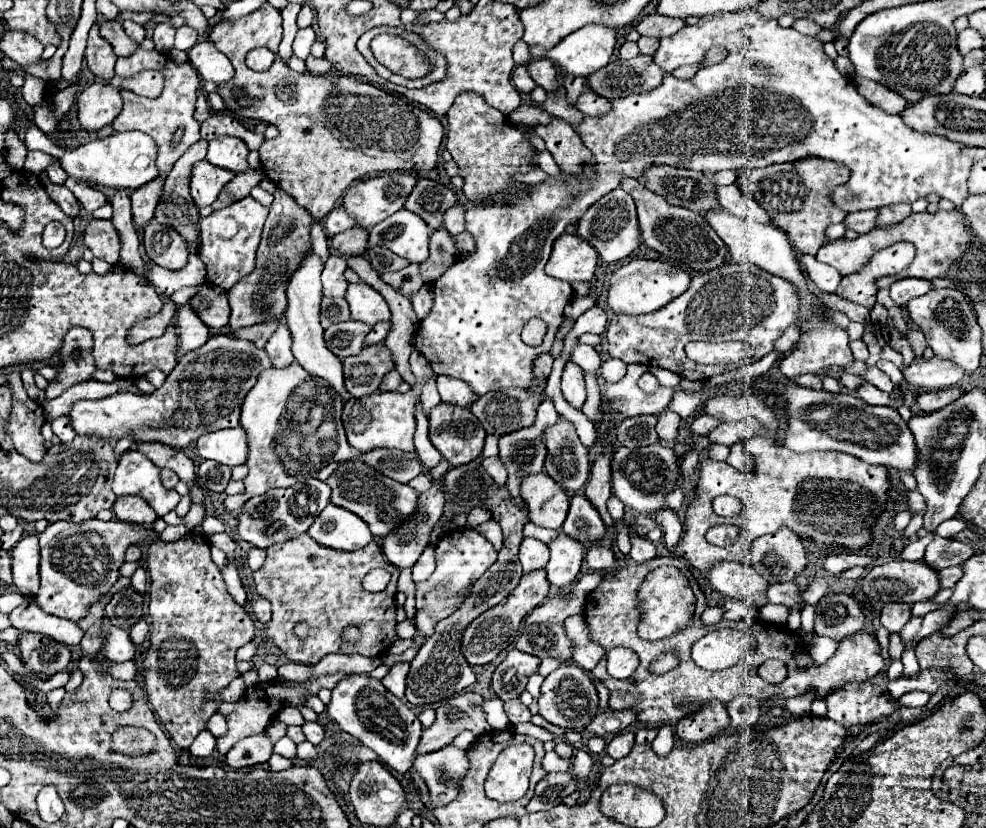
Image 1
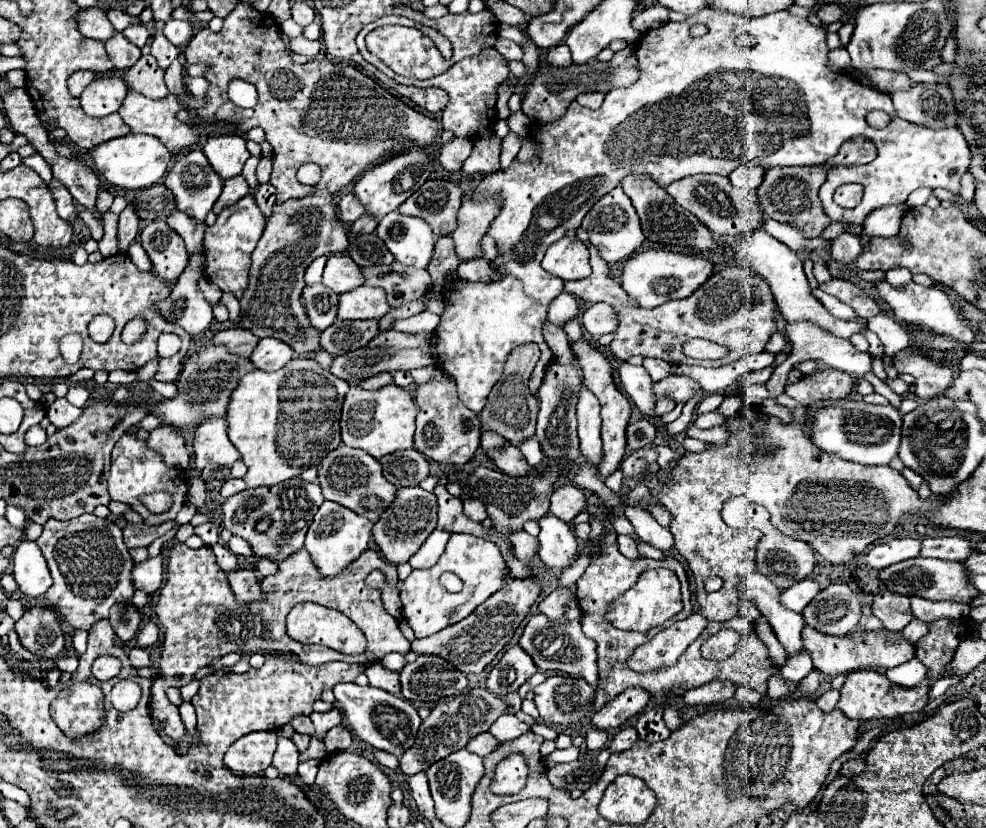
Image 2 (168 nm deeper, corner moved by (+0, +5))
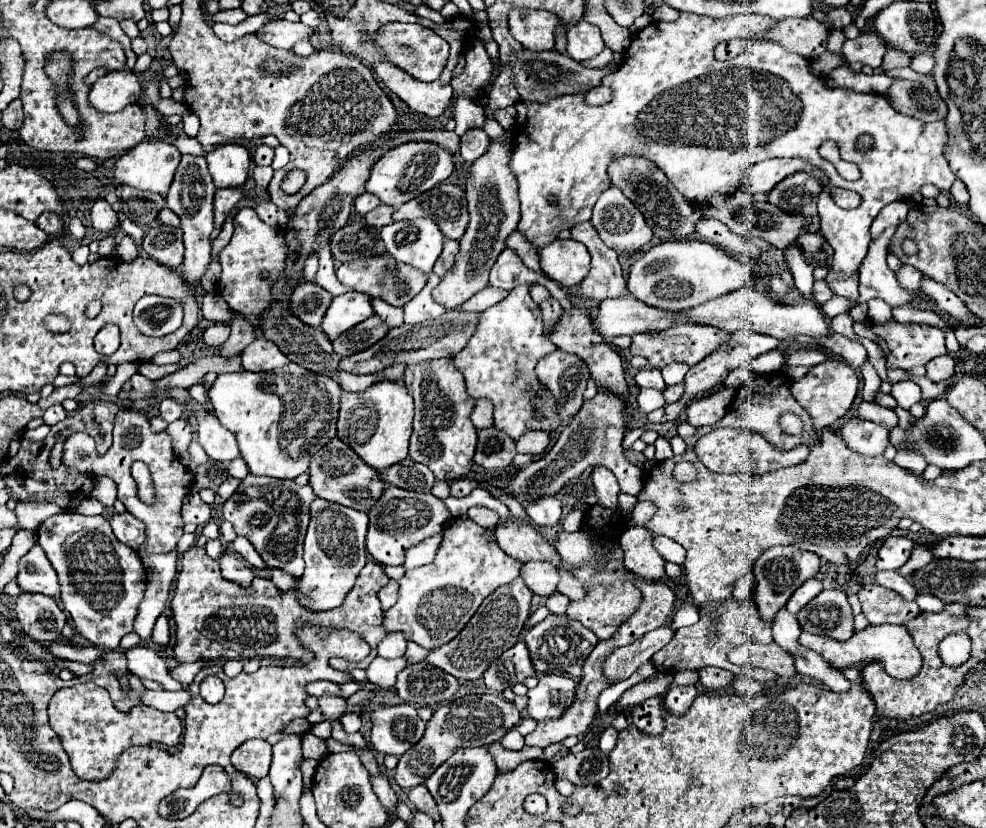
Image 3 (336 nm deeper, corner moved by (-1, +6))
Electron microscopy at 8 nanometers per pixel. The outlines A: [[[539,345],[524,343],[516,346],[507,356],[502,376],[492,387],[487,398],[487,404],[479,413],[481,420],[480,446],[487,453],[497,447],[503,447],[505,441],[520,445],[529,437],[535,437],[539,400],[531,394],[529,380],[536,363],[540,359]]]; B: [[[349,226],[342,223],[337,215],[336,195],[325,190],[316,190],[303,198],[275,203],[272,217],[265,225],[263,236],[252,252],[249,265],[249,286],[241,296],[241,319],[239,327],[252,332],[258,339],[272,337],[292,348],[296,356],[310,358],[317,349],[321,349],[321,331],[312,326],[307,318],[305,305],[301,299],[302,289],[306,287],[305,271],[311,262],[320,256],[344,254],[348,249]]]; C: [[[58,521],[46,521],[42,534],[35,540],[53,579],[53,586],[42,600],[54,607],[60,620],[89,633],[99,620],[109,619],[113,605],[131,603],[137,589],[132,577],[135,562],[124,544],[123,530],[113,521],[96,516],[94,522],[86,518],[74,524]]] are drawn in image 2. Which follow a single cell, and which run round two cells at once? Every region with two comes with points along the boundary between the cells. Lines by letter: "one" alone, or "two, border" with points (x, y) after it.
A: two, border (481, 429), (489, 428), (496, 431), (505, 440)
B: one
C: one

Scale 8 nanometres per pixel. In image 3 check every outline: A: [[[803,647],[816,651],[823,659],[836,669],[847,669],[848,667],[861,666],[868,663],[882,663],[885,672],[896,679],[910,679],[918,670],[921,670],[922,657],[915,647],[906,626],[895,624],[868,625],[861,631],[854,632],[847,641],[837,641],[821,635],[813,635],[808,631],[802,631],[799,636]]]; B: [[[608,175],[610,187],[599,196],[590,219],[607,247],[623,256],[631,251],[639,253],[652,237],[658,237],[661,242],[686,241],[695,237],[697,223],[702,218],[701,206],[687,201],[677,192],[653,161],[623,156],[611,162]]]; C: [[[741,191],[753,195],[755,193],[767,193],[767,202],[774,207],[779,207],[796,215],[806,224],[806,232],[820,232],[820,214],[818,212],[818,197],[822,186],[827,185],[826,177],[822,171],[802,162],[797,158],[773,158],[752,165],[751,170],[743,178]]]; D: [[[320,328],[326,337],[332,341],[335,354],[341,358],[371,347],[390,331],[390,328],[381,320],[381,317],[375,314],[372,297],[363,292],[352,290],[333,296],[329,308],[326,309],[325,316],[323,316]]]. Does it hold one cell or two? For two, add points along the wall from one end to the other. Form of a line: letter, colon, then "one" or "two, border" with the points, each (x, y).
A: one
B: two, border (610, 184), (616, 186), (630, 200), (643, 216), (644, 221), (654, 236)
C: two, border (823, 184), (810, 172), (799, 170), (788, 174), (768, 194)
D: two, border (376, 314), (372, 314), (344, 330), (333, 341)

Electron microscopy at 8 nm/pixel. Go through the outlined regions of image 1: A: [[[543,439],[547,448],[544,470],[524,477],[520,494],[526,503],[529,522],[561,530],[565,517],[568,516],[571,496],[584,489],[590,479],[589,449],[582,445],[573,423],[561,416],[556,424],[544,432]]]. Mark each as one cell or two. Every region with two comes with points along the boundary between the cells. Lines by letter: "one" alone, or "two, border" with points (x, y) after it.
A: two, border (543, 472), (557, 484), (570, 496)

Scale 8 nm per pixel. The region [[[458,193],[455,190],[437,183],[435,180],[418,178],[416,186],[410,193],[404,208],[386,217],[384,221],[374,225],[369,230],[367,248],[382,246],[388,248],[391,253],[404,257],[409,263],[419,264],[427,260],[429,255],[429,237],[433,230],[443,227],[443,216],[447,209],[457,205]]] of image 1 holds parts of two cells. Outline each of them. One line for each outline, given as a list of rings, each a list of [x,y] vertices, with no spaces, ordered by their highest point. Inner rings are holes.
[[[418,178],[416,186],[410,193],[404,208],[420,216],[429,229],[443,227],[443,216],[447,209],[457,205],[458,193],[455,190],[437,183],[435,180]]]
[[[400,209],[369,230],[367,248],[386,247],[409,263],[419,264],[429,255],[431,233],[433,230],[425,225],[420,216]]]

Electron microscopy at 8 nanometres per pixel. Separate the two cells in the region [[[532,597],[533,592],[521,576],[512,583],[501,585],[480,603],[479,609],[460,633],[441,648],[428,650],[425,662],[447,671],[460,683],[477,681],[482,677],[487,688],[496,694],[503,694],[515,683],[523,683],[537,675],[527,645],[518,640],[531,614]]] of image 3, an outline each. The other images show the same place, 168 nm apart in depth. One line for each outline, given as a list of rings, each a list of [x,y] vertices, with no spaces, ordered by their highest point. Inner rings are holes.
[[[521,576],[512,583],[501,585],[480,603],[479,609],[460,633],[441,648],[428,650],[425,662],[447,671],[460,683],[481,679],[495,659],[518,643],[518,637],[531,614],[532,597],[533,592]]]
[[[518,640],[518,643],[489,665],[482,678],[490,691],[503,694],[505,689],[510,689],[515,683],[523,683],[525,679],[535,675],[537,672],[527,645]]]

